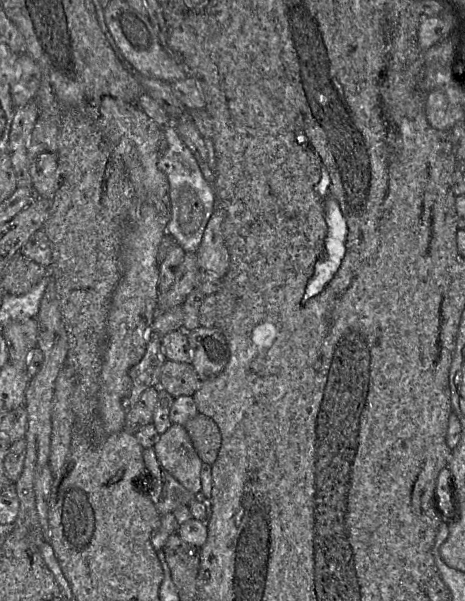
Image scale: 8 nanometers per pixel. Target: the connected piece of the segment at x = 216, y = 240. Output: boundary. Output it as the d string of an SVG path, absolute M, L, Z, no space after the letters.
M214 195L214 211L205 228L197 249L197 262L201 271L212 273L219 278L229 269L229 253L222 233L223 212L218 208Z

